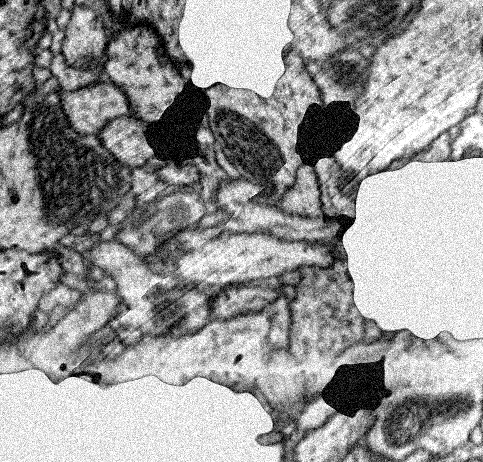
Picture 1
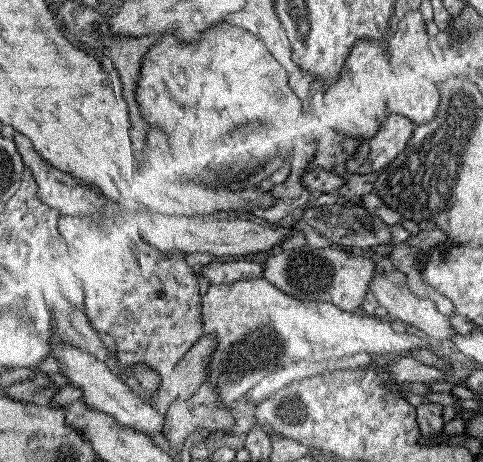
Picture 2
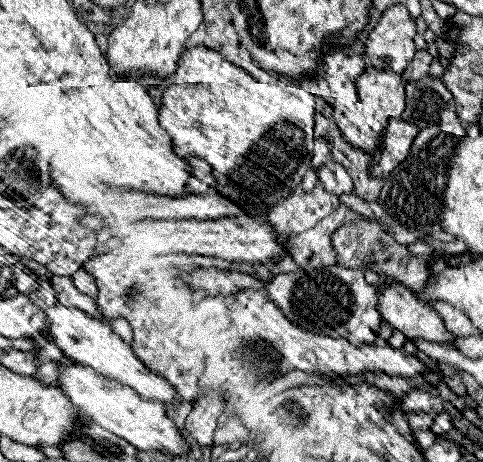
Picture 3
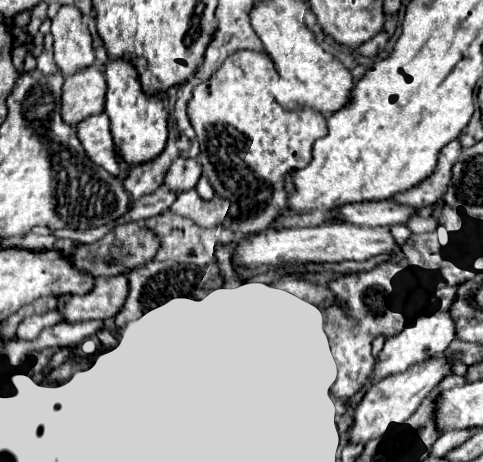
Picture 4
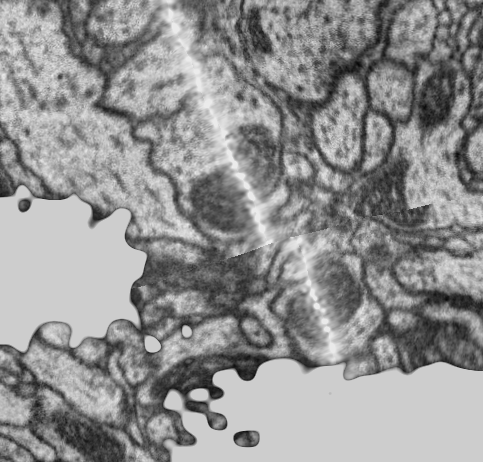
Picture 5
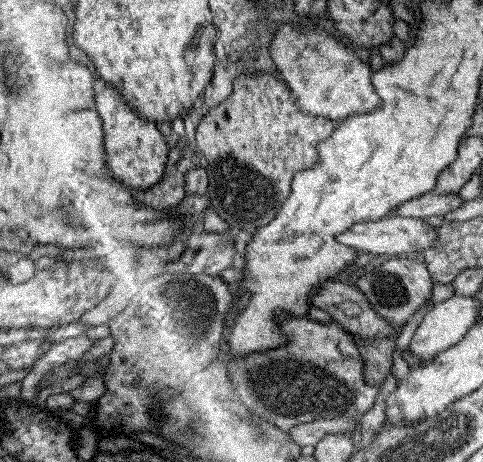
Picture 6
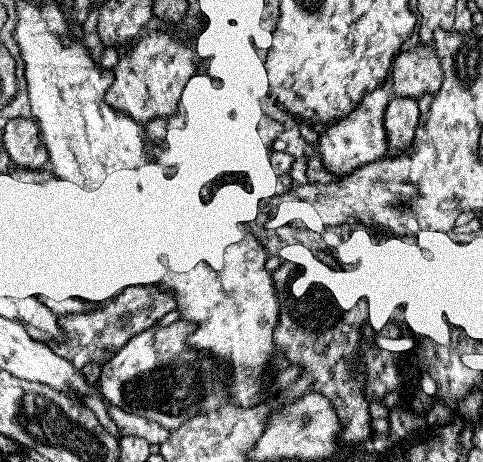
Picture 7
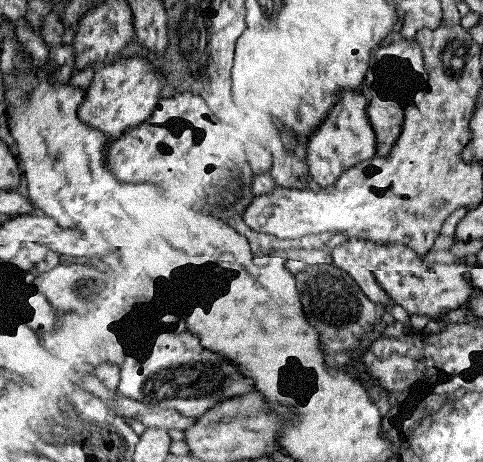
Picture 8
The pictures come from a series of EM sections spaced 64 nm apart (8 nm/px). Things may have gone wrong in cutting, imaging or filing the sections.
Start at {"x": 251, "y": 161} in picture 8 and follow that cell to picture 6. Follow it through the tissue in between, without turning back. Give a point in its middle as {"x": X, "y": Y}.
{"x": 197, "y": 181}

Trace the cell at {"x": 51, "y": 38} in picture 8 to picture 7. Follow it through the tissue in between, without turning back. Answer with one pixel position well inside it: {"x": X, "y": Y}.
{"x": 84, "y": 4}

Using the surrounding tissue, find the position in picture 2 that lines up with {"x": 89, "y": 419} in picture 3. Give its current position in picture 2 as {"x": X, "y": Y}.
{"x": 82, "y": 448}

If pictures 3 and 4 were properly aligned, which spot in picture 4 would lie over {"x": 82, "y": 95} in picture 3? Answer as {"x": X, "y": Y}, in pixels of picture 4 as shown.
{"x": 408, "y": 119}

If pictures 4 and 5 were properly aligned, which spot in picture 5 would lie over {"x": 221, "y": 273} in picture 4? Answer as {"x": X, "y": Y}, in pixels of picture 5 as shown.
{"x": 280, "y": 272}

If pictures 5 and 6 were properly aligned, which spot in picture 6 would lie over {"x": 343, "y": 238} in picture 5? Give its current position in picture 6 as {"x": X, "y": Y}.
{"x": 158, "y": 262}

